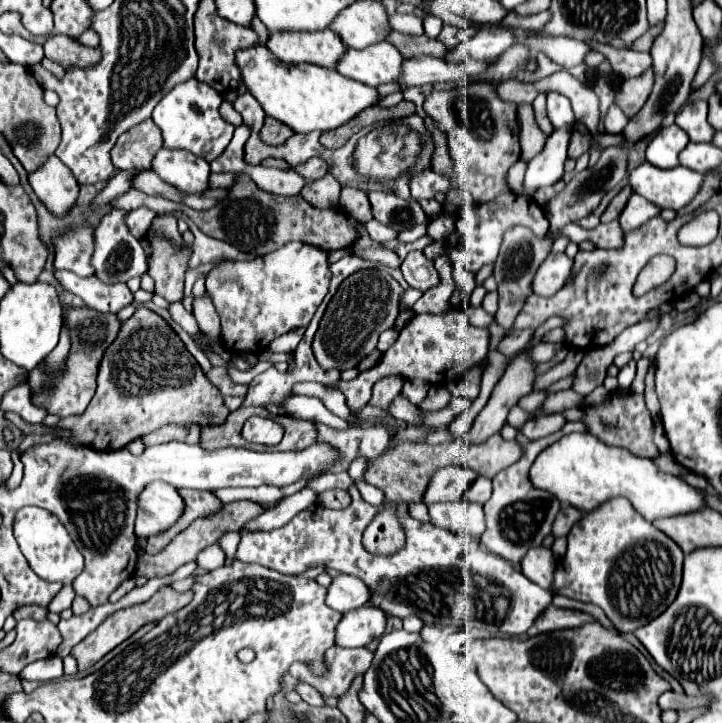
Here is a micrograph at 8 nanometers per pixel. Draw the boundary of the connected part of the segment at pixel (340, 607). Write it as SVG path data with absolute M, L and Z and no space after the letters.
M349 574L335 576L331 586L327 588L327 606L341 614L365 606L367 602L369 602L369 588L365 588L363 580L357 580Z

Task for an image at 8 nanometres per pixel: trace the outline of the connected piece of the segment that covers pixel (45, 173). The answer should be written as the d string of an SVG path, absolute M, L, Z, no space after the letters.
M49 156L35 172L31 172L29 184L55 216L69 212L79 194L77 180L57 156Z

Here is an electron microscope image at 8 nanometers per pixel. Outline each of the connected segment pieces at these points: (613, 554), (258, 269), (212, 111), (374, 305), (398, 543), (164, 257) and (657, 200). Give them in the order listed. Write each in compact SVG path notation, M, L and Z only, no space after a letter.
M617 496L573 524L567 536L567 554L557 564L551 592L597 604L619 632L635 632L661 616L675 600L681 568L681 548L641 518L629 500Z
M285 244L279 250L257 256L247 262L225 260L215 266L207 274L207 292L213 296L213 304L221 318L221 342L231 352L237 354L257 354L257 350L265 350L271 340L307 326L321 304L325 292L329 290L329 258L325 252L317 252L317 248L309 248L309 244Z
M195 78L183 84L177 84L153 110L153 122L159 126L163 134L163 146L189 150L195 156L205 158L207 162L215 160L229 144L233 130L235 130L231 124L227 124L219 116L221 102L223 98L219 92L209 88L207 84L201 84Z
M373 268L349 276L349 280L337 288L337 294L331 298L319 322L319 330L315 332L313 354L319 366L323 370L357 368L357 364L377 348L379 334L395 326L401 294L403 288L385 270Z
M387 506L387 510L383 510L381 514L377 514L377 518L367 526L363 534L365 548L377 554L397 552L403 546L403 542L405 542L405 534L397 524L397 516L391 510L391 506Z
M149 234L149 242L153 248L151 262L147 274L155 280L155 294L163 296L167 302L181 302L183 300L183 284L185 284L185 270L191 250L175 250L169 242L161 236Z
M649 162L639 164L629 174L629 186L637 194L661 208L673 210L679 210L689 204L697 194L701 182L703 174L693 172L689 168L677 166L671 170L661 170Z

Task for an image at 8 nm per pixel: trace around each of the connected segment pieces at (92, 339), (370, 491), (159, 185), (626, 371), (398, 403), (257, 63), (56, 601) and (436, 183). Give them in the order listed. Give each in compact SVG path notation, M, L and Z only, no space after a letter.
M63 306L63 324L71 336L71 350L65 360L65 366L45 382L39 394L31 398L35 406L45 408L49 414L55 414L59 418L83 414L85 408L89 406L89 400L93 398L93 392L95 392L95 378L97 378L99 362L107 346L117 338L121 320L117 318L117 314L111 314L111 312L101 314L93 308Z
M361 482L361 484L357 484L357 488L359 488L361 496L363 496L363 498L365 498L369 504L373 504L373 506L379 506L379 504L385 500L385 494L383 494L381 490L377 490L375 486L367 484L367 482Z
M137 172L135 176L133 176L133 180L131 180L131 186L135 188L135 190L141 190L141 192L145 192L145 194L149 194L149 196L163 196L163 198L167 198L167 196L173 196L173 202L175 202L175 198L177 198L177 188L173 188L171 184L165 184L155 172Z
M631 360L627 366L623 366L621 370L619 370L619 386L621 388L629 388L631 386L631 382L633 382L633 378L636 375L636 361Z
M400 393L390 404L388 413L394 418L404 420L409 423L420 423L422 413L420 409L410 403L410 401Z
M265 46L239 50L235 54L235 64L241 72L241 82L261 104L265 114L287 124L293 128L293 132L325 132L337 128L377 100L375 88L357 80L349 80L335 68L323 68L317 64L285 64L277 60Z
M61 590L49 604L51 612L61 612L65 608L71 608L71 602L75 598L75 590Z
M425 168L419 174L411 174L411 178L409 178L411 196L415 200L419 200L419 198L435 198L435 194L439 190L447 190L449 186L451 186L451 176L437 174L431 168Z

